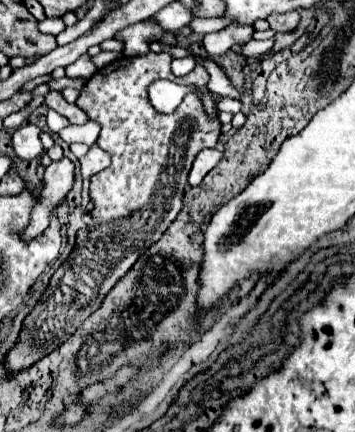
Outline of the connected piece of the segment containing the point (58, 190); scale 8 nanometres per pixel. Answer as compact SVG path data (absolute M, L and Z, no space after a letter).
M62 158L58 162L52 162L44 172L44 188L42 188L42 200L38 200L38 208L32 212L32 220L28 228L24 230L24 238L34 238L44 232L48 224L50 212L56 210L56 206L66 198L68 190L74 182L74 164L70 158Z

